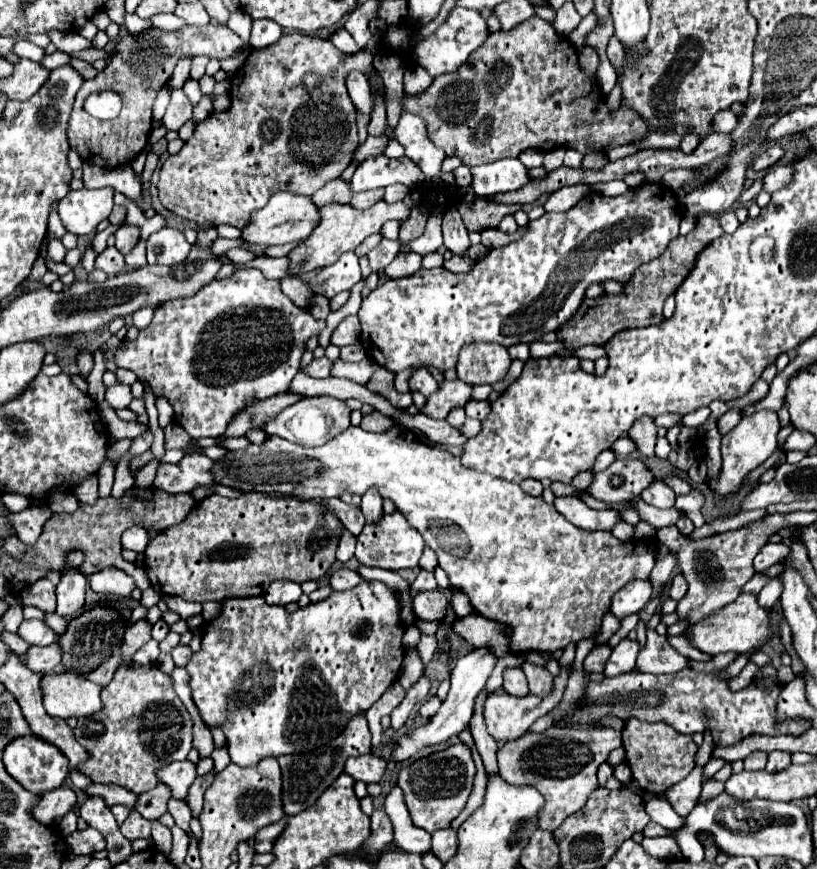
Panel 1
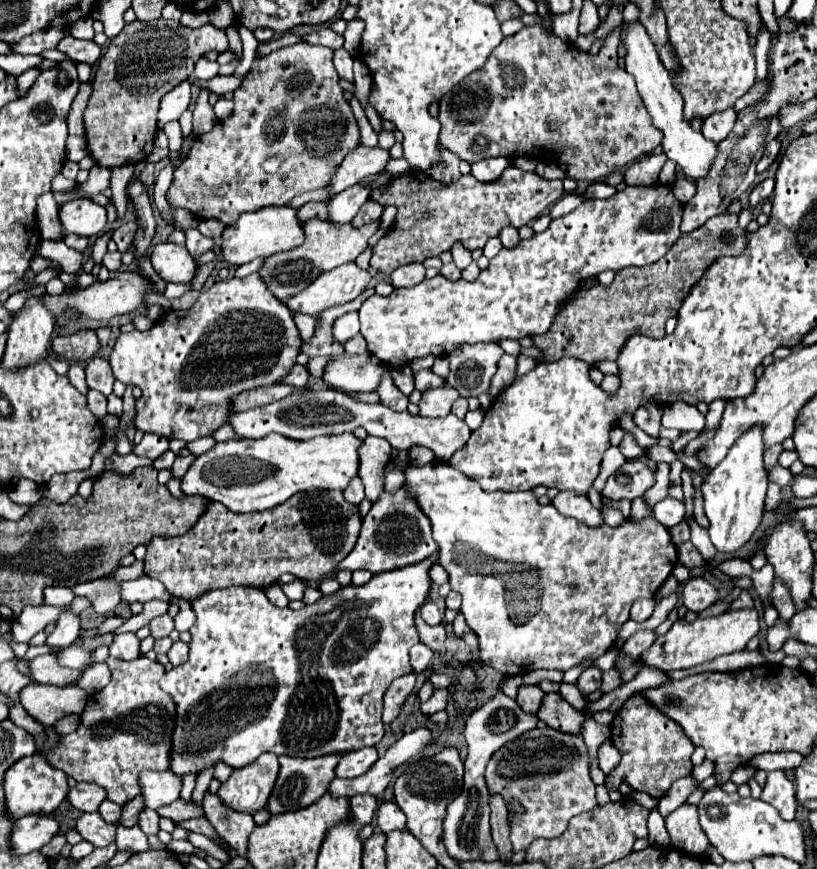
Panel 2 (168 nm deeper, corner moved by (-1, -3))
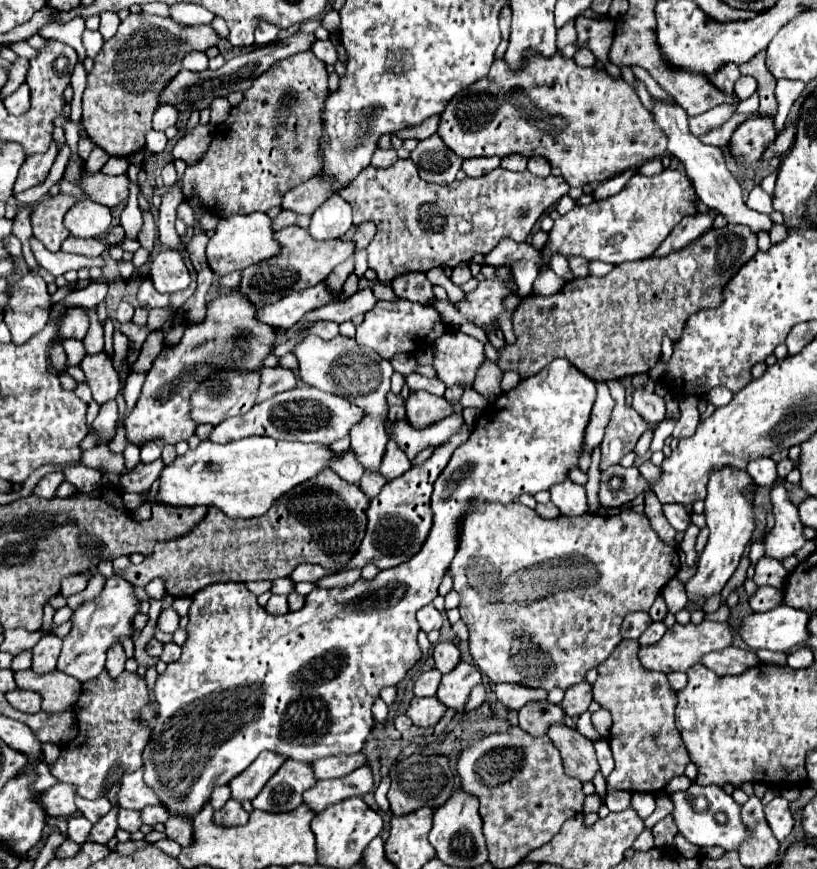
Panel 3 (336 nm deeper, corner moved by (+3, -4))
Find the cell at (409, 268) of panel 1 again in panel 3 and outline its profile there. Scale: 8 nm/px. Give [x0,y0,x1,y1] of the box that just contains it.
[390,272,436,304]

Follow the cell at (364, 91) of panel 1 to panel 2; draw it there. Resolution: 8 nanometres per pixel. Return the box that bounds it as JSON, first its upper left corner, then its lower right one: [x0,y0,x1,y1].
[334,49,354,83]

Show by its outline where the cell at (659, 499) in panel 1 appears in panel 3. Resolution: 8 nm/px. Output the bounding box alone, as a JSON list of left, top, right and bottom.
[664,504,690,532]

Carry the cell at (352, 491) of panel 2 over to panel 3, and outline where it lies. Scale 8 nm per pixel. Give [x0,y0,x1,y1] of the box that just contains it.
[330,450,364,484]

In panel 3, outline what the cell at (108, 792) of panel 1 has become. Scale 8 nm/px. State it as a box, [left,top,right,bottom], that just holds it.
[42,782,78,816]

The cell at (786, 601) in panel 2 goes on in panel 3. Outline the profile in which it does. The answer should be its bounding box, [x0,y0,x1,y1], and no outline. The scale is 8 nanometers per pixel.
[754,556,786,588]

